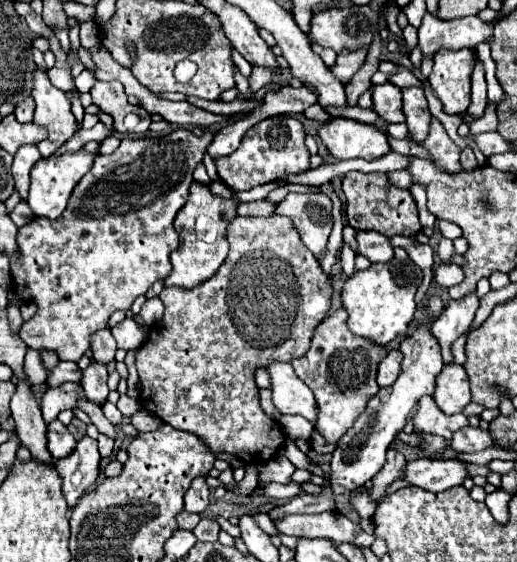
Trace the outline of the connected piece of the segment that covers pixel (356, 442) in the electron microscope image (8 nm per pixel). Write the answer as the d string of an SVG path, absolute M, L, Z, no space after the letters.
M431 323L419 325L409 339L401 343L403 357L403 373L391 387L383 387L367 405L363 415L355 421L355 425L339 439L337 449L333 451L331 459L331 489L335 495L351 493L359 487L363 487L369 479L373 479L383 463L385 453L395 439L397 431L405 427L405 419L409 411L413 409L415 401L419 401L423 395L433 395L435 391L435 379L439 371L443 369L441 349L435 343L435 337L431 335Z

